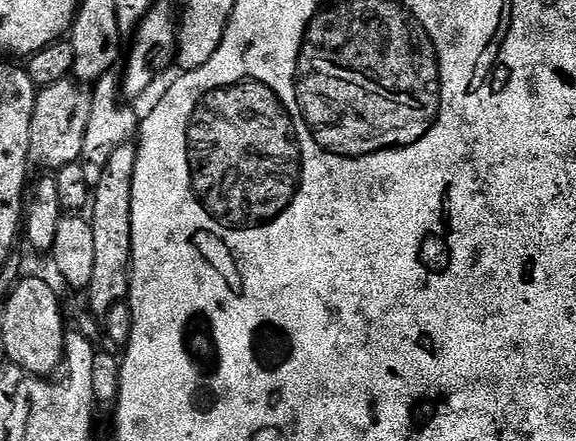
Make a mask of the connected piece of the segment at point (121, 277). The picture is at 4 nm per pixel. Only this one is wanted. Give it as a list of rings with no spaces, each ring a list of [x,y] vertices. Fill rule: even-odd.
[[[119,145],[109,155],[104,173],[93,186],[89,202],[89,220],[93,227],[93,279],[90,312],[103,319],[114,305],[128,296],[131,287],[131,200],[133,199],[133,171],[137,163],[136,146]]]

